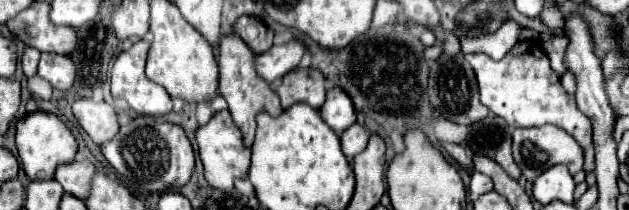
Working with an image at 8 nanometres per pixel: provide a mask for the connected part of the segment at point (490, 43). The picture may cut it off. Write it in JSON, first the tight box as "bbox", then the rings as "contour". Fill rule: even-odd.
{"bbox":[461,20,519,60],"contour":[[[507,20],[507,24],[503,24],[503,28],[499,28],[499,32],[495,32],[493,36],[461,36],[461,46],[463,46],[463,54],[473,54],[473,52],[485,52],[495,60],[501,60],[517,42],[519,36],[519,24],[513,20]]]}

